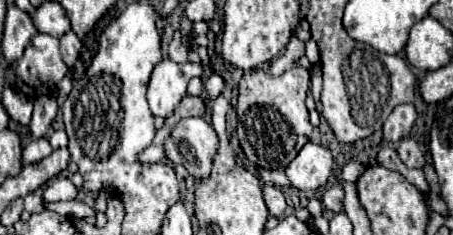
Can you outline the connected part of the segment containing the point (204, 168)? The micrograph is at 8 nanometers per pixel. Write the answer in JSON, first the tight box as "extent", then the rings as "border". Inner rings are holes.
{"extent":[165,117,219,181],"border":[[[187,117],[183,121],[179,121],[179,125],[175,125],[171,137],[165,141],[165,149],[167,149],[167,159],[173,165],[183,165],[189,175],[193,175],[197,181],[207,179],[213,167],[213,157],[219,151],[219,137],[213,129],[213,125],[201,117]]]}

